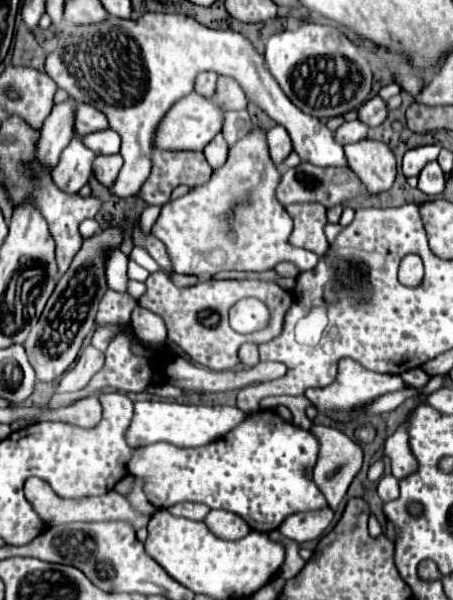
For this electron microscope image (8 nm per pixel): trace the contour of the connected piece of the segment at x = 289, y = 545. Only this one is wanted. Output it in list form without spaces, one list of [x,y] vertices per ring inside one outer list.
[[[279,530],[271,532],[269,536],[271,536],[271,540],[275,540],[275,542],[279,542],[279,544],[285,546],[285,562],[283,562],[283,566],[281,566],[279,576],[283,576],[285,580],[289,580],[291,576],[295,576],[295,572],[299,572],[299,568],[303,568],[303,560],[301,560],[301,556],[297,554],[297,544],[295,544],[293,540],[281,536]]]

